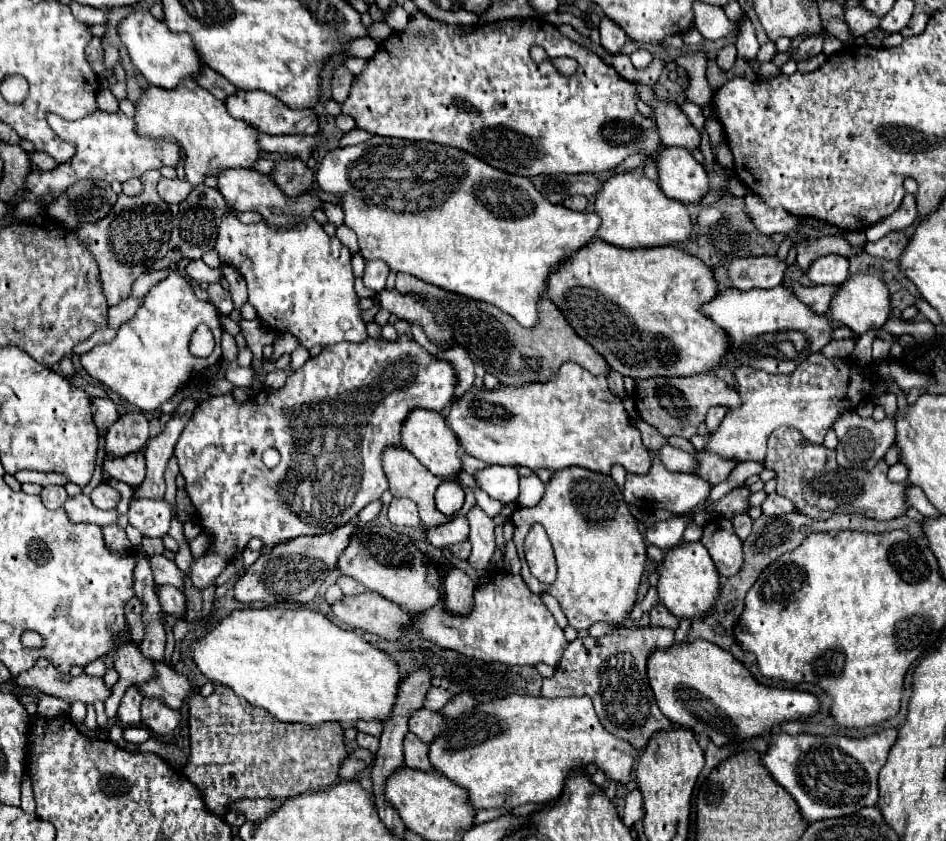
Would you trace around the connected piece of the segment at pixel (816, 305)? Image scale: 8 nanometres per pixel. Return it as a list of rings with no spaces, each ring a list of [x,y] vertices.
[[[783,278],[783,284],[789,286],[795,296],[811,306],[817,314],[827,314],[829,312],[829,302],[833,292],[837,292],[837,286],[801,286],[799,282],[791,282],[789,278]]]

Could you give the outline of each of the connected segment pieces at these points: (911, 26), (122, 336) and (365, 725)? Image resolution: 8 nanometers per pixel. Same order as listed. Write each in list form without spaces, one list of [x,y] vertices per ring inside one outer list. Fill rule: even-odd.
[[[913,14],[911,16],[911,20],[909,20],[909,24],[901,30],[901,36],[917,36],[917,34],[921,34],[923,30],[925,30],[925,26],[927,26],[927,20],[929,20],[929,16],[927,14]]]
[[[169,266],[169,276],[153,286],[137,314],[119,328],[119,334],[109,344],[99,344],[81,356],[83,368],[91,378],[103,382],[123,400],[143,412],[157,410],[163,402],[171,400],[195,374],[221,362],[221,322],[209,302],[195,298],[189,282],[179,274],[177,266]],[[199,322],[205,322],[215,338],[215,350],[207,358],[197,358],[189,352],[189,338]]]
[[[360,720],[356,723],[356,728],[360,732],[365,732],[374,736],[380,736],[383,730],[382,722],[379,720],[363,721]]]

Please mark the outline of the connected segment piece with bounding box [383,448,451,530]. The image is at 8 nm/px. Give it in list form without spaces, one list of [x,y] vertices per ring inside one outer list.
[[[387,448],[385,454],[383,454],[383,468],[385,468],[387,480],[389,480],[389,492],[391,492],[395,498],[409,498],[409,500],[413,500],[413,502],[419,506],[421,526],[423,526],[425,530],[427,530],[427,528],[441,526],[441,524],[445,524],[447,520],[451,520],[449,516],[441,514],[441,512],[435,508],[435,502],[433,502],[433,494],[435,494],[437,486],[443,482],[443,478],[433,476],[411,452],[407,452],[407,450],[403,450],[403,448]]]

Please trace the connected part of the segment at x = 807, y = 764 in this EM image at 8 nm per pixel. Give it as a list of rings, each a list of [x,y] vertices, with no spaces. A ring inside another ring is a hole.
[[[889,728],[865,738],[815,736],[815,734],[773,734],[769,750],[761,762],[799,804],[807,822],[849,816],[865,806],[877,804],[877,774],[887,762],[889,750],[897,740],[897,730]]]

